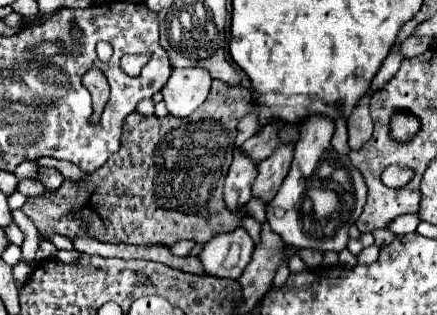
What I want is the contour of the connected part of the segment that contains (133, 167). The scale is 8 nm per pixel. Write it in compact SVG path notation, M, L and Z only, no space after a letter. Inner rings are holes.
M214 81L208 99L190 117L156 117L130 113L124 123L120 151L102 169L88 173L86 179L72 181L64 179L62 187L54 193L42 193L28 197L22 211L36 225L42 237L66 235L66 237L94 237L106 243L134 243L134 245L174 245L184 239L196 243L206 243L212 237L234 231L240 227L240 217L226 209L222 189L224 177L232 163L234 137L238 135L238 121L254 111L252 91L240 85L226 85L224 81ZM156 147L160 147L160 159L154 159Z

